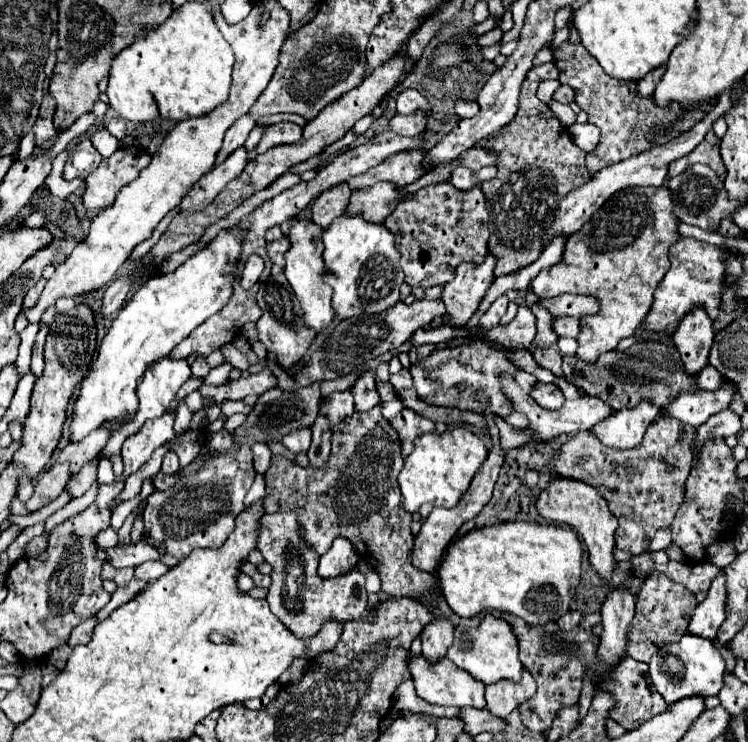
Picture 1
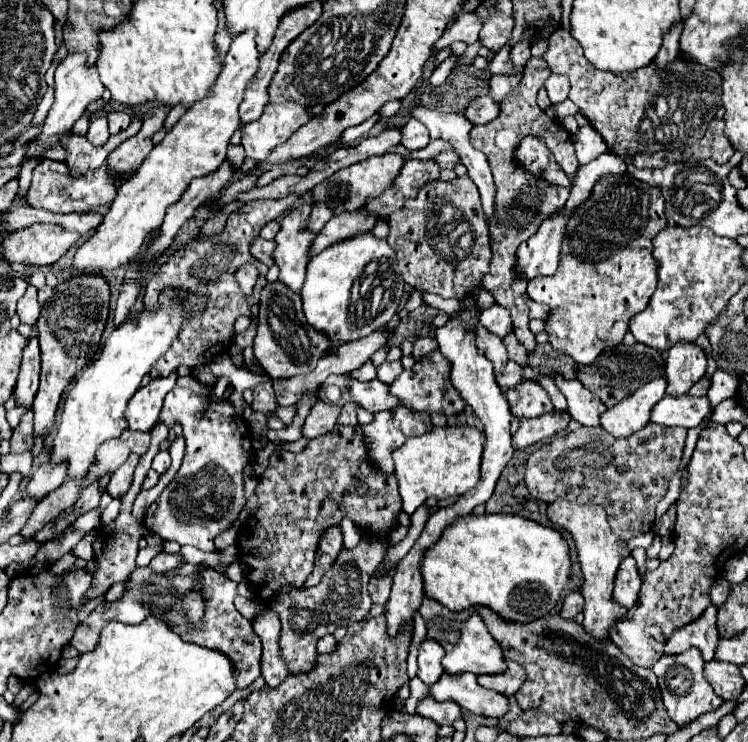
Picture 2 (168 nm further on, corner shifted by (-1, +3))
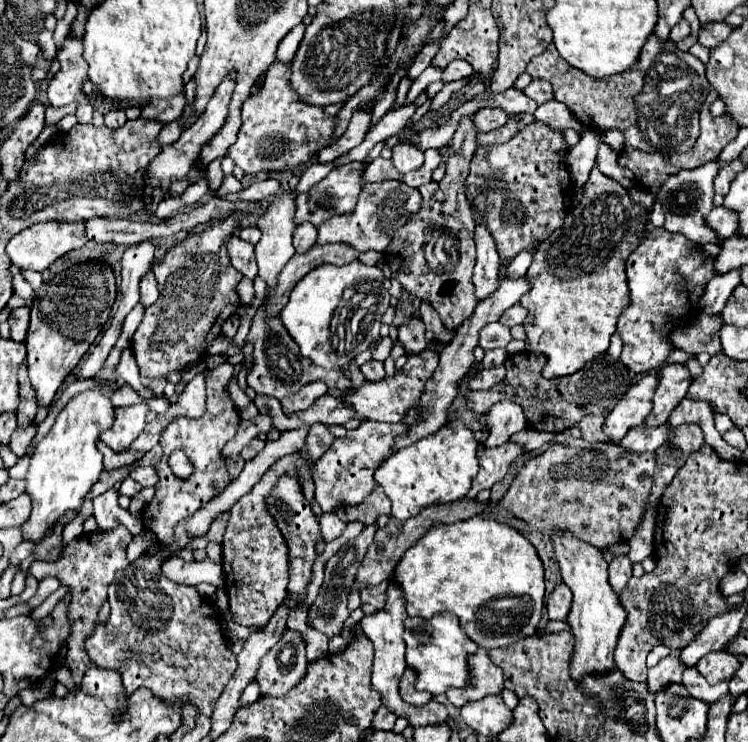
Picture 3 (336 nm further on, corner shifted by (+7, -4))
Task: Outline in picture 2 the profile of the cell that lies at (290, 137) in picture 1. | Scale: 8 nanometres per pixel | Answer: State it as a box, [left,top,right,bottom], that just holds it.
[240,102,310,162]

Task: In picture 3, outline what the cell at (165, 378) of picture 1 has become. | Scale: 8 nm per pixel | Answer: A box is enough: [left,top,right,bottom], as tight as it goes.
[100,405,146,453]

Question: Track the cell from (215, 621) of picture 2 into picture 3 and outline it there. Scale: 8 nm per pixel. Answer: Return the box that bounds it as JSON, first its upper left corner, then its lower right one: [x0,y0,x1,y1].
[86,427,308,715]

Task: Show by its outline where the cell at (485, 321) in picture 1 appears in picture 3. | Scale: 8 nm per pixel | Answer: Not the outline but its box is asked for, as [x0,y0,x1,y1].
[478,321,512,351]

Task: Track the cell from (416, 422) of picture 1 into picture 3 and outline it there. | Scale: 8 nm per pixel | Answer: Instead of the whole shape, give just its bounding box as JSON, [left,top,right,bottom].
[312,421,408,513]

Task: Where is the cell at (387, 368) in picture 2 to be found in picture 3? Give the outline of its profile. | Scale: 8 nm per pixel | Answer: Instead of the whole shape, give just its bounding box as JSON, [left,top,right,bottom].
[360,361,384,381]

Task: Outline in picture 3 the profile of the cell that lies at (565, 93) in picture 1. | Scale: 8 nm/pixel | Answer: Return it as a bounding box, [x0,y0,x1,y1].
[522,79,554,105]

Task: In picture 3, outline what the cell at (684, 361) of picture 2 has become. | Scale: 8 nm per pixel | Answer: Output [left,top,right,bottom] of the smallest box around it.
[644,365,692,427]

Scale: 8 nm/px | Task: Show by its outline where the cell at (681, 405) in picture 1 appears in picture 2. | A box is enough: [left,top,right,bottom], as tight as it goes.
[652,394,712,428]

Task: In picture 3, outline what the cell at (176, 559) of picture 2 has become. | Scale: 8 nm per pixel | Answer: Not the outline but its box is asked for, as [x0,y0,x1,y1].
[162,557,224,587]

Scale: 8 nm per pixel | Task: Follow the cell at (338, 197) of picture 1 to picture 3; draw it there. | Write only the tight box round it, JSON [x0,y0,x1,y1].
[294,223,316,253]

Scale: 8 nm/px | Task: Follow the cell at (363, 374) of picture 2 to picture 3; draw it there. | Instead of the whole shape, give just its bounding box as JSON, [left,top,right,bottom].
[248,307,342,401]

